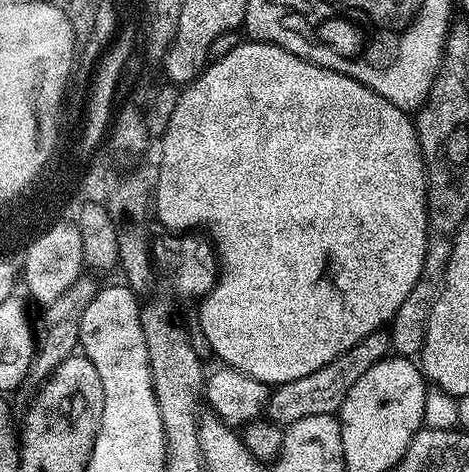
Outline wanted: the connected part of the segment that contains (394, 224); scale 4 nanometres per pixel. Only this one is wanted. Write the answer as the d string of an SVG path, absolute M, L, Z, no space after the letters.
M240 42L231 52L224 54L221 61L210 60L203 68L202 73L181 89L181 96L179 101L176 102L176 108L164 134L164 152L161 159L157 161L157 168L158 185L155 186L154 184L152 188L152 208L156 216L158 212L159 222L166 227L163 229L190 230L186 228L203 228L210 235L211 242L214 243L212 252L216 257L217 279L214 281L212 291L201 301L202 309L198 312L197 327L204 330L204 338L208 338L211 353L215 357L218 355L222 359L219 361L222 361L225 367L240 370L244 374L264 382L267 386L287 384L296 378L304 378L304 374L312 374L316 370L320 370L320 366L332 362L340 353L347 352L349 348L356 346L356 342L360 342L360 338L364 338L368 334L379 331L383 326L389 325L396 314L396 310L400 310L404 298L408 298L408 294L412 294L412 286L416 286L416 282L420 278L420 270L424 266L424 254L426 253L426 167L422 161L422 151L420 150L418 135L414 129L413 119L402 108L392 106L392 102L388 102L388 98L384 98L370 88L364 87L360 81L339 72L334 72L331 68L322 68L318 64L313 64L310 60L302 60L296 54L292 54L280 46L265 42L255 44Z

